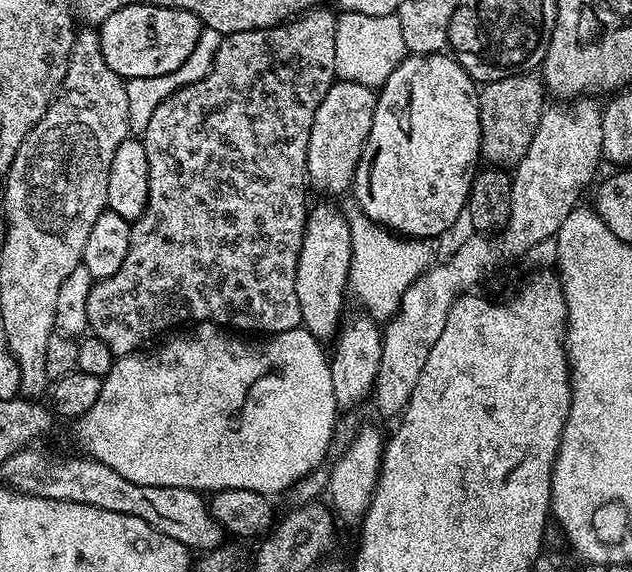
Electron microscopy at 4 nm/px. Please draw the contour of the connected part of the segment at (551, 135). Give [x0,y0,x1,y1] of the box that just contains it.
[371,101,603,417]

